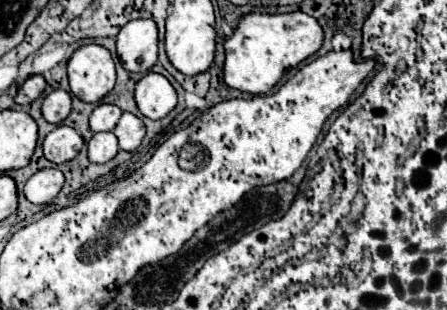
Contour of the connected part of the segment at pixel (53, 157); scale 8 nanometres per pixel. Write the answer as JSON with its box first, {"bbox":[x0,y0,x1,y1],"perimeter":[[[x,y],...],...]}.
{"bbox":[44,125,84,163],"perimeter":[[[58,125],[54,131],[50,131],[44,139],[44,157],[52,163],[66,163],[78,155],[84,141],[76,133],[76,129]]]}

